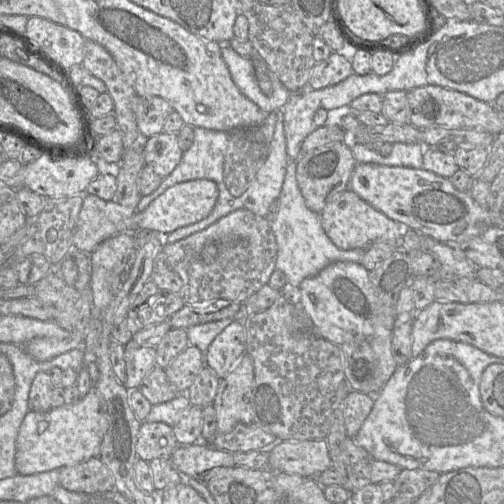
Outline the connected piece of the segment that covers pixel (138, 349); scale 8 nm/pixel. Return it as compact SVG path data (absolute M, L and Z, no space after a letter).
M130 340L125 345L124 360L126 366L124 385L129 390L137 389L144 377L157 366L156 349L138 346Z

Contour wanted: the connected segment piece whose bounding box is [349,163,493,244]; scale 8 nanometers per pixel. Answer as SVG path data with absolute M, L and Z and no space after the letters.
M357 163L349 189L390 219L442 243L461 244L493 226L487 207L479 205L469 192L457 190L448 178L423 168Z

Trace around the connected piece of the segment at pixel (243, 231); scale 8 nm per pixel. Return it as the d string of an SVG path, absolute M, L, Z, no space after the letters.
M247 209L235 210L207 228L190 236L165 244L163 247L171 269L181 278L183 287L178 294L186 305L196 305L211 298L231 299L243 303L262 286L268 285L275 270L277 244L270 223L265 217Z

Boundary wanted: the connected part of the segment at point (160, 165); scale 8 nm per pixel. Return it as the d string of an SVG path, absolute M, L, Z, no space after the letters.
M161 132L143 139L145 165L162 177L168 176L180 163L183 155L178 133Z

